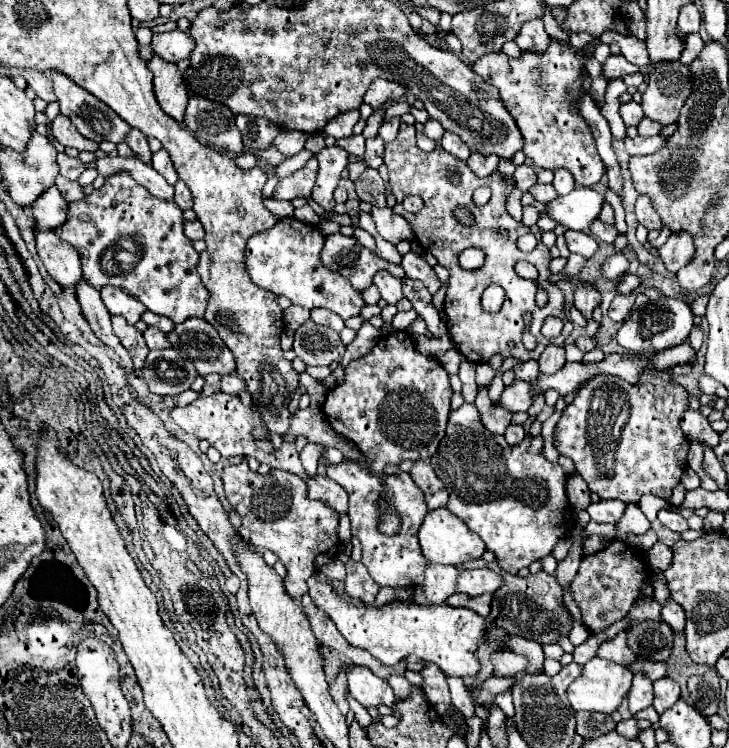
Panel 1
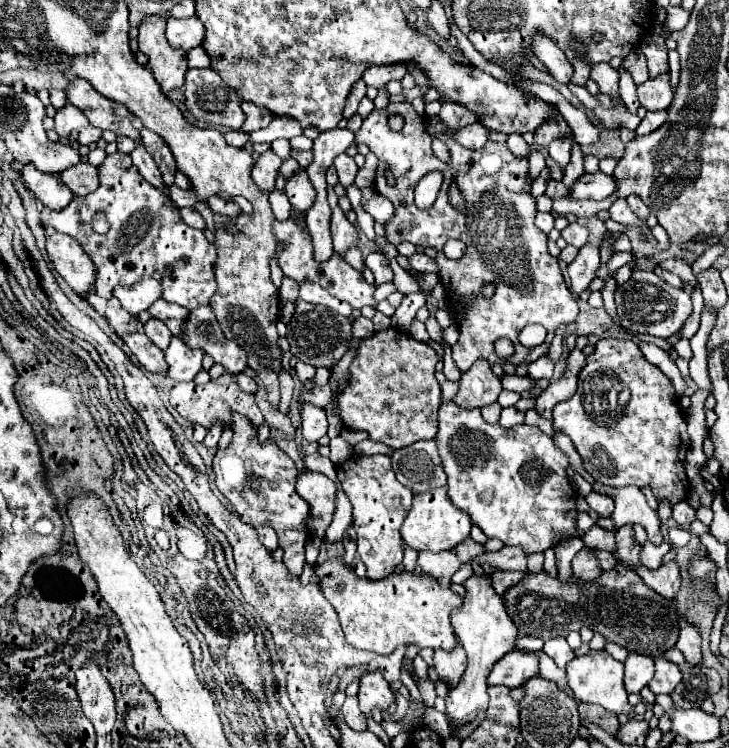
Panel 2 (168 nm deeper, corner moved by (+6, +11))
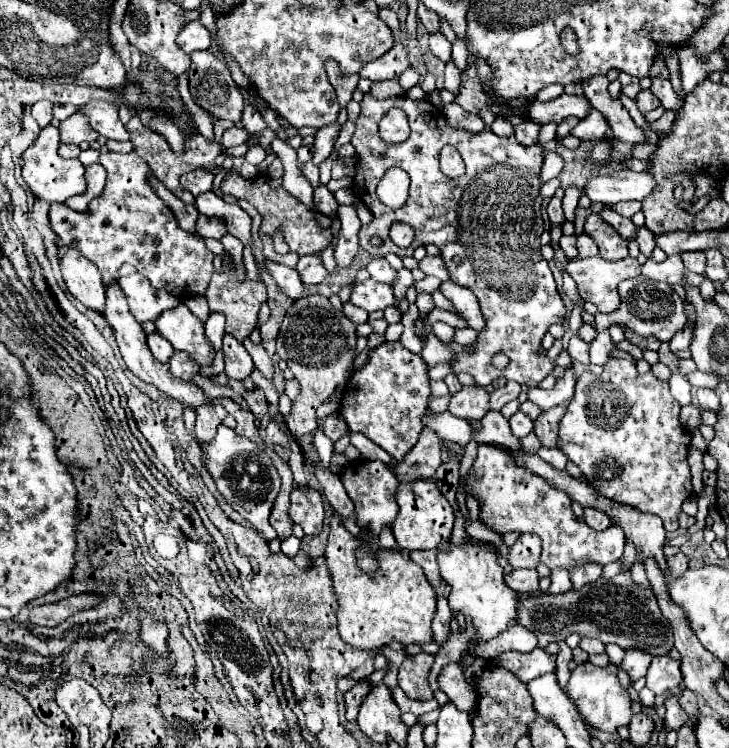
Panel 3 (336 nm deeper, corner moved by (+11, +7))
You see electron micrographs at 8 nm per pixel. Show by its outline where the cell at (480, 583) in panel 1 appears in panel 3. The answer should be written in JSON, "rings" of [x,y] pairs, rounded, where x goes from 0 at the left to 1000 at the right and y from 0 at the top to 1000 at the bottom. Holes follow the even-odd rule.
{"rings":[[[715,715],[698,734],[695,750],[704,761],[734,761],[742,742],[742,721],[737,715]]]}

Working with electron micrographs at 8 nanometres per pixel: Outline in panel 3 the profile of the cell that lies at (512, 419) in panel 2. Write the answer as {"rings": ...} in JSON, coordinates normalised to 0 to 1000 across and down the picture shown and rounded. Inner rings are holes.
{"rings":[[[709,549],[698,560],[698,568],[701,568],[701,576],[704,576],[706,584],[720,584],[720,582],[726,582],[731,576],[731,563],[720,552],[715,552],[715,549]]]}

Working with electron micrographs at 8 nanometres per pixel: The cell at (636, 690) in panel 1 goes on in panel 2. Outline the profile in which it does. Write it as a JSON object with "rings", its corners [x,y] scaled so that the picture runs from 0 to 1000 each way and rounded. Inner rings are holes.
{"rings":[[[864,873],[856,889],[859,889],[856,913],[859,913],[861,926],[878,926],[878,921],[892,913],[889,905],[892,908],[897,905],[897,881],[894,878]]]}

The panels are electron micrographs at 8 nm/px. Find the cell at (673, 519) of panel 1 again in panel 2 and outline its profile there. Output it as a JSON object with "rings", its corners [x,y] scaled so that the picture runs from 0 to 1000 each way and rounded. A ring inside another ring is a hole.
{"rings":[[[933,670],[933,672],[927,672],[927,675],[922,678],[922,691],[925,691],[925,697],[927,697],[933,705],[944,707],[947,699],[955,694],[955,680],[947,678],[941,670]]]}

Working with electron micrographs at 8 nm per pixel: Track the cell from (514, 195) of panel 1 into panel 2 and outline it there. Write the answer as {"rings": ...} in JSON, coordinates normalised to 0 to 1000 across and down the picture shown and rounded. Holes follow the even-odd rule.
{"rings":[[[727,198],[724,217],[727,239],[733,242],[749,222],[748,211],[741,202]]]}

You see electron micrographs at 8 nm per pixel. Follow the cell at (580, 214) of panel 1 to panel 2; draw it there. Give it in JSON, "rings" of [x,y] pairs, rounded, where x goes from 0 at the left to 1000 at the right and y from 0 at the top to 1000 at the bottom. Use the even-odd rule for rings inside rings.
{"rings":[[[826,229],[801,231],[785,250],[782,263],[787,266],[831,266],[848,253],[842,234],[829,234]]]}

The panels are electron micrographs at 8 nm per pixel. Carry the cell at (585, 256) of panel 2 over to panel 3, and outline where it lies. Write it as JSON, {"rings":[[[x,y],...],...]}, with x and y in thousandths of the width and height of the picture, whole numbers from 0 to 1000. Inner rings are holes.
{"rings":[[[794,314],[791,317],[791,336],[794,336],[794,341],[791,344],[813,344],[813,341],[819,341],[819,328],[816,328],[816,322],[808,317],[808,314]]]}

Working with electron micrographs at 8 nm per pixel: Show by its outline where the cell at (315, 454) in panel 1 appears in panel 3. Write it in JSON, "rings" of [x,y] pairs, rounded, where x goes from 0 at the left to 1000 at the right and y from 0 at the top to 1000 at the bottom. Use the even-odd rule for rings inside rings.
{"rings":[[[443,394],[416,397],[413,402],[402,405],[402,410],[394,416],[380,451],[380,475],[394,485],[394,491],[413,512],[413,528],[402,536],[399,552],[405,563],[407,587],[432,576],[435,544],[460,523],[465,512],[473,512],[481,504],[487,456],[487,432],[481,432],[471,421],[471,416],[460,413]],[[413,443],[418,443],[416,451]]]}

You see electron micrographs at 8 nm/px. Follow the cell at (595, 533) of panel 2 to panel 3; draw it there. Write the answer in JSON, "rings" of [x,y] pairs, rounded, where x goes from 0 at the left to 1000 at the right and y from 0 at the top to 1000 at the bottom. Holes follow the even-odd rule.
{"rings":[[[929,739],[929,742],[918,745],[915,761],[918,761],[920,771],[934,771],[942,763],[942,745],[937,739]]]}

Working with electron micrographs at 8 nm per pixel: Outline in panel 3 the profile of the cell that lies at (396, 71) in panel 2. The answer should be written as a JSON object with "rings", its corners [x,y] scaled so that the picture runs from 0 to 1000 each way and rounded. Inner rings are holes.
{"rings":[[[542,57],[539,66],[534,66],[534,71],[528,71],[525,76],[509,82],[506,87],[501,87],[492,100],[498,106],[506,108],[531,108],[531,106],[542,106],[547,103],[556,92],[561,90],[558,82],[558,63],[556,57]]]}

